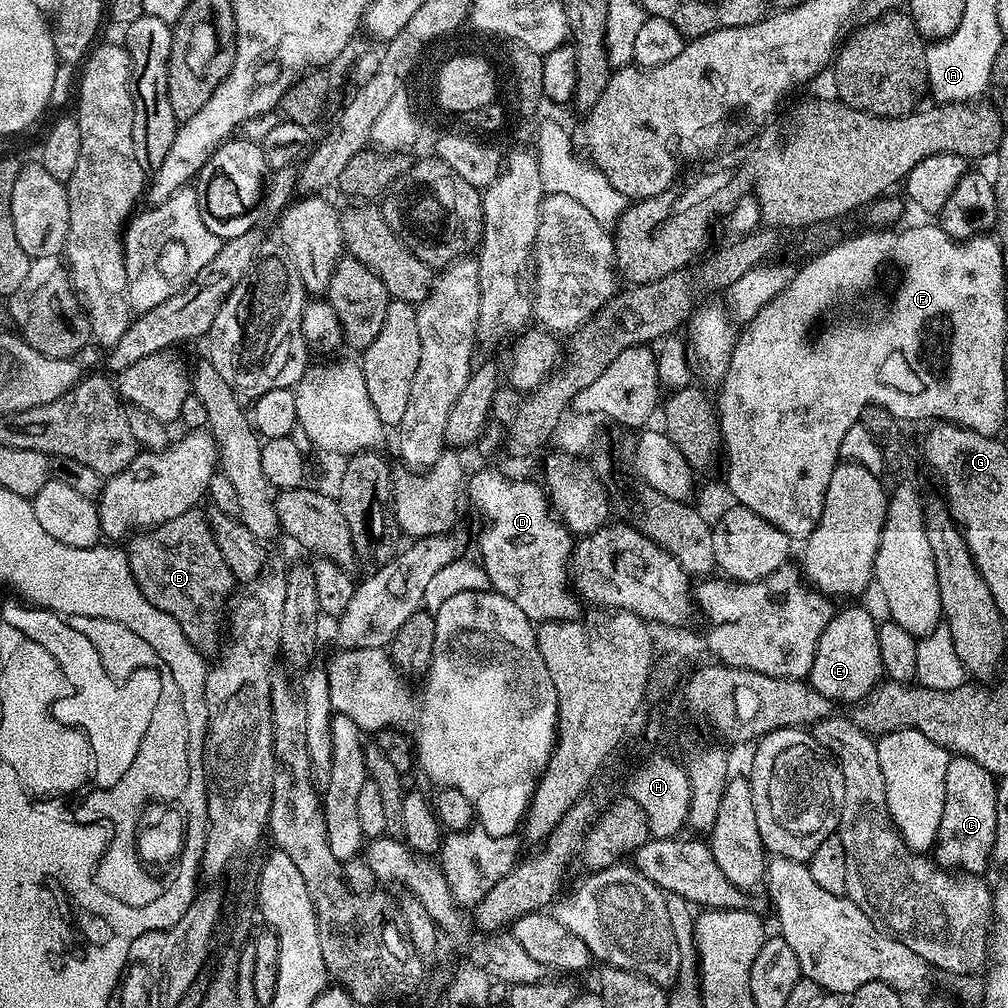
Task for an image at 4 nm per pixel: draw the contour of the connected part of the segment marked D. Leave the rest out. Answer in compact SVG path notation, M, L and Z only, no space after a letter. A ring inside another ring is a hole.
M476 472L467 477L466 480L466 500L469 500L474 507L484 516L486 524L483 526L480 532L480 558L481 567L487 574L489 587L506 597L517 606L518 609L522 610L526 614L528 620L533 623L544 623L546 621L558 621L558 620L575 620L581 614L580 608L582 609L581 601L578 599L575 591L570 587L570 564L569 560L572 555L574 547L574 536L561 524L558 518L552 516L550 509L550 501L548 499L548 493L539 483L531 484L528 480L507 480L500 472Z

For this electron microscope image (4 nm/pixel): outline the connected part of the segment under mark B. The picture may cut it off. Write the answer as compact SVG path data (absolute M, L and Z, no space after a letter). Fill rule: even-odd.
M191 510L182 514L181 517L174 518L173 521L145 531L137 531L127 541L126 551L130 574L134 578L138 590L142 590L146 602L150 602L154 606L158 606L158 610L170 614L170 618L174 618L174 622L178 622L178 626L182 626L182 634L186 634L188 641L199 652L211 654L212 651L214 651L213 653L217 651L222 640L222 621L226 616L226 605L233 595L234 577L230 566L226 566L226 562L222 558L222 550L218 550L218 542L214 538L212 527L208 525L207 515L203 511L198 511Z

